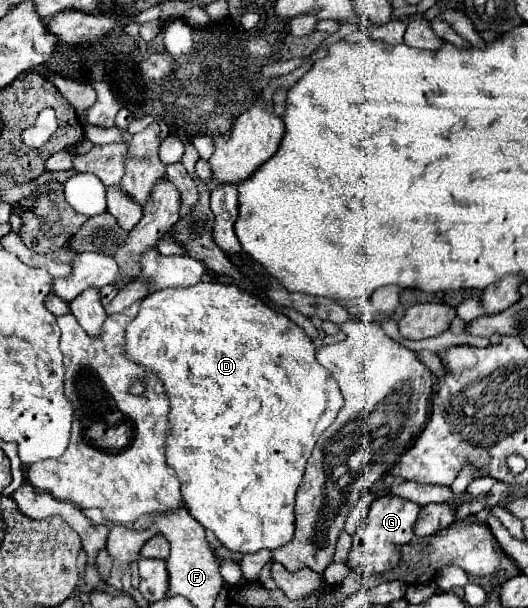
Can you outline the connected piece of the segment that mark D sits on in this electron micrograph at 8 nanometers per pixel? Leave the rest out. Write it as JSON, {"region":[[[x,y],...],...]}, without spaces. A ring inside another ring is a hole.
{"region":[[[200,281],[192,287],[174,287],[174,289],[162,289],[162,291],[150,293],[140,303],[140,313],[126,327],[124,355],[126,355],[126,359],[130,359],[132,363],[138,363],[146,371],[156,373],[156,377],[164,385],[164,391],[170,401],[170,413],[168,413],[170,431],[166,437],[166,461],[176,471],[176,475],[182,483],[182,501],[188,507],[190,515],[204,529],[210,529],[228,549],[238,551],[238,553],[256,553],[260,549],[274,551],[280,545],[288,543],[294,537],[294,497],[296,497],[296,489],[302,481],[306,461],[308,461],[318,437],[326,431],[326,427],[330,427],[330,423],[336,419],[336,415],[344,403],[338,383],[334,383],[332,375],[316,361],[316,349],[314,349],[312,341],[304,335],[304,331],[294,321],[290,321],[286,315],[270,309],[256,295],[242,291],[236,285]]]}

